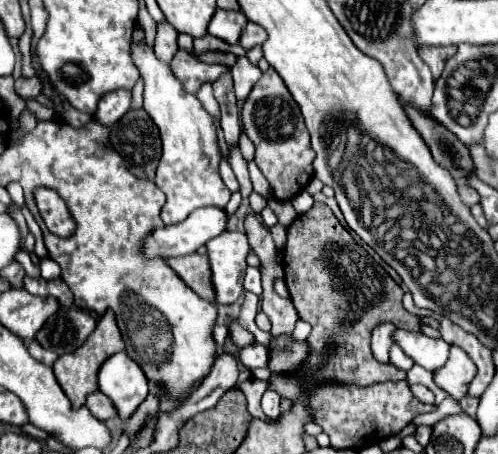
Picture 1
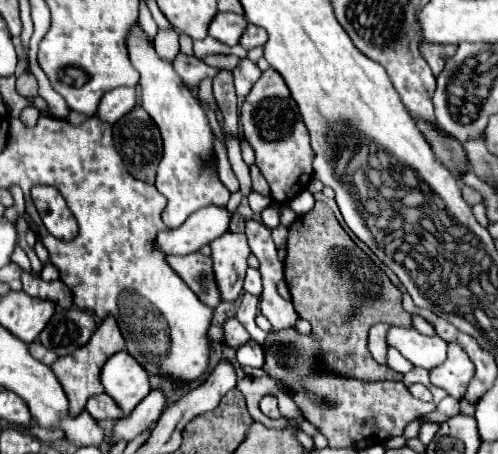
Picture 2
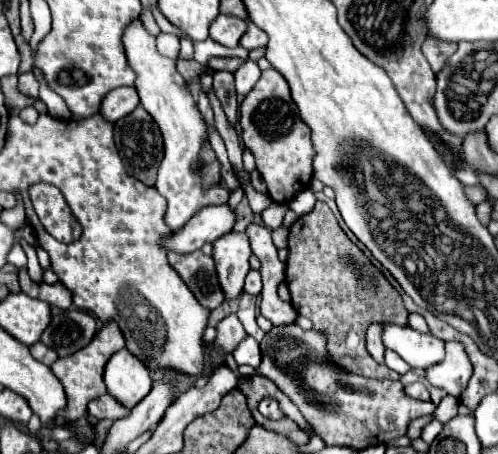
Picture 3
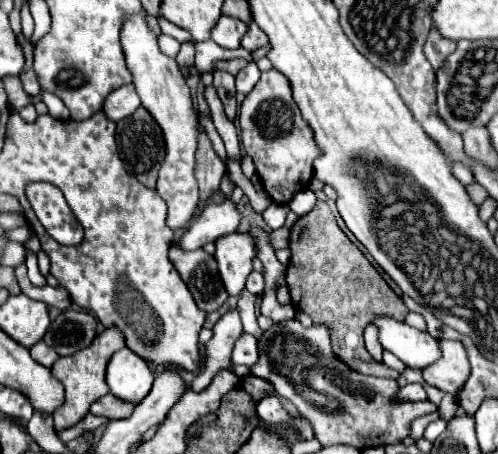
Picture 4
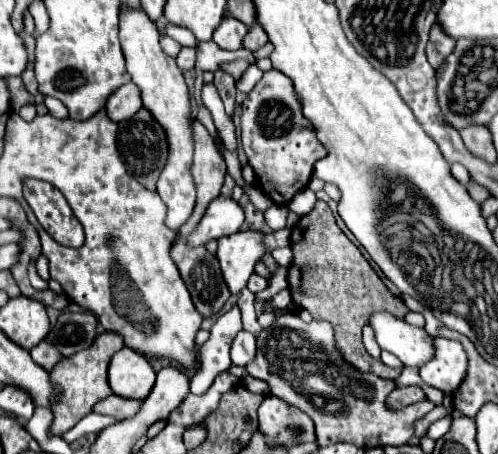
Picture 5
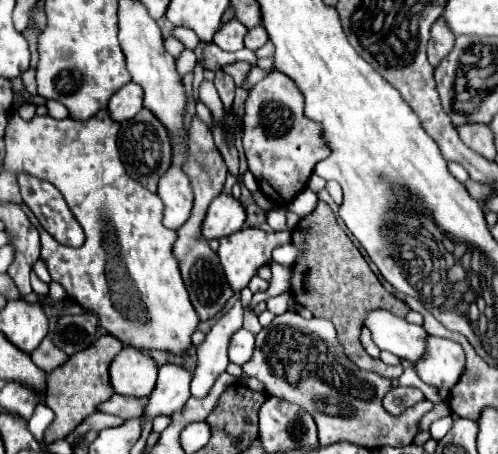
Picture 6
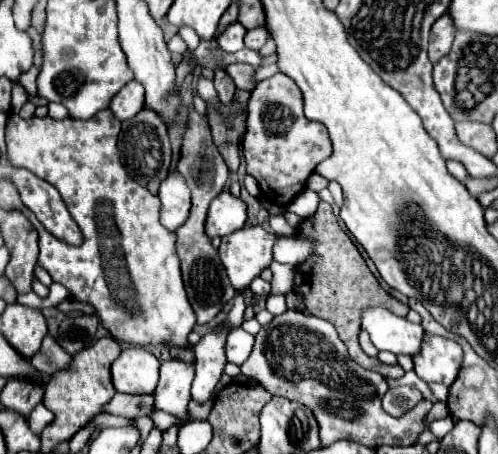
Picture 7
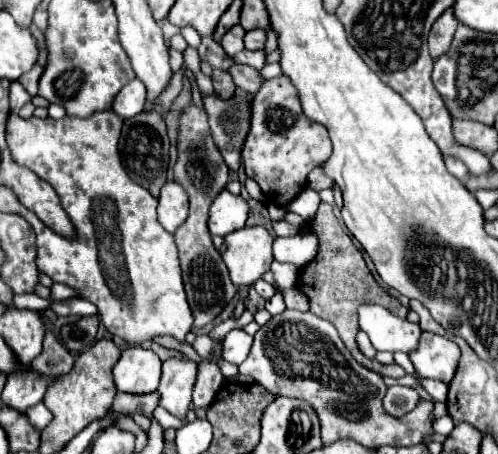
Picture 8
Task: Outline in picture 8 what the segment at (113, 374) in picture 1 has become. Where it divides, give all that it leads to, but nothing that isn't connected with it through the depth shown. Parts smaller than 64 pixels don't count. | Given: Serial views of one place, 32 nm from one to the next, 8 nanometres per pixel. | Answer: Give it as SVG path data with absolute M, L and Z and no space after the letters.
M130 346L114 364L114 384L120 392L148 394L160 382L160 358L142 346Z

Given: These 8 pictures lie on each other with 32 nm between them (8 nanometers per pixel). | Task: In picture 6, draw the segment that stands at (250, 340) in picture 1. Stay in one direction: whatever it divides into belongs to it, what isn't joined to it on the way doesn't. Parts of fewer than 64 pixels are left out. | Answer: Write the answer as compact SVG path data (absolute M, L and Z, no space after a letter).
M240 300L228 310L208 332L206 340L196 348L198 354L198 366L192 378L192 396L206 396L210 392L212 384L216 382L216 376L226 372L230 360L228 360L228 344L234 332L242 328L242 306Z

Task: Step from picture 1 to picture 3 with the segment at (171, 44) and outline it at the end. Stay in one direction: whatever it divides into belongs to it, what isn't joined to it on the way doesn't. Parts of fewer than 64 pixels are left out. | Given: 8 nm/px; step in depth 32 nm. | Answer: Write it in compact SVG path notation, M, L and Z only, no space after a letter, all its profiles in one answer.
M160 32L156 36L156 46L158 46L158 52L166 58L178 58L178 50L180 50L180 42L178 42L178 36L176 34L166 34L166 32Z

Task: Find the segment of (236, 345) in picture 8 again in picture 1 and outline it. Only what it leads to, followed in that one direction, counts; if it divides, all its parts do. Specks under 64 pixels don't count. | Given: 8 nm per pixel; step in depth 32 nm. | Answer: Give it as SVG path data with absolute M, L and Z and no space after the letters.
M252 344L252 346L246 346L242 348L242 352L238 354L240 362L248 368L266 368L268 366L268 360L270 360L270 350L262 344Z

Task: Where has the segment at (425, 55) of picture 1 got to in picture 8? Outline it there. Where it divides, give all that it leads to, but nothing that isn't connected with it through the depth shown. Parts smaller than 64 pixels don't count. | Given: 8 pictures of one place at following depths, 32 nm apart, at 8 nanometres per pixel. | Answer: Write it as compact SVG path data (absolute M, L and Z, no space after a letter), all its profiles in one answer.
M452 8L448 12L444 12L432 26L430 30L430 56L434 60L438 60L442 54L448 52L450 44L452 44L452 38L454 38L454 32L456 32L456 18L452 16Z

